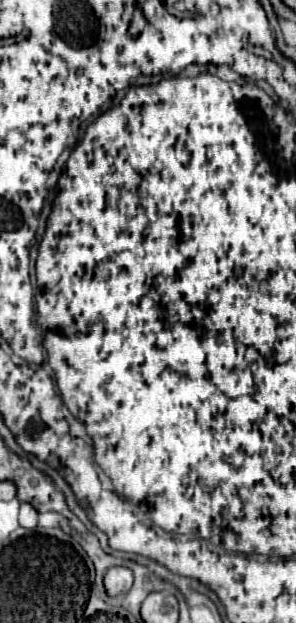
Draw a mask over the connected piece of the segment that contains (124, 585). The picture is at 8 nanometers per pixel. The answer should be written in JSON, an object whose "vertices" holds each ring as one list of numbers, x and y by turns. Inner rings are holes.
{"vertices":[[114,566,106,572,104,576,104,586,106,586,106,592,110,596,118,596,122,592,128,592,132,588,132,580,134,580,134,574,130,568,124,568,124,566]]}

